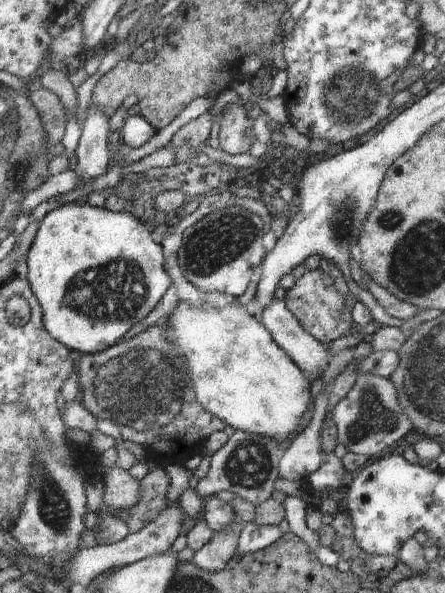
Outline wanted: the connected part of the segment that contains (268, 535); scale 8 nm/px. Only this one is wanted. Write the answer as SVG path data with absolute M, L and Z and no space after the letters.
M246 521L239 537L237 553L245 554L264 549L277 542L283 535L277 525L260 525L256 522Z

